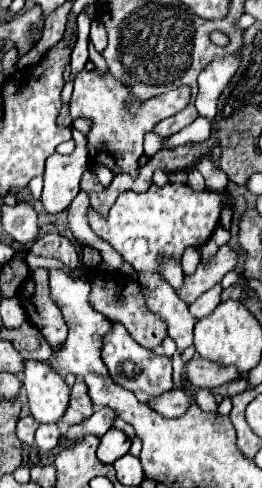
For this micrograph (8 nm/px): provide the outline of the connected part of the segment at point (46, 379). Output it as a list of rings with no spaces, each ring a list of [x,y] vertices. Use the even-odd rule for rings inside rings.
[[[25,360],[23,388],[27,390],[31,416],[39,424],[57,424],[69,406],[69,386],[45,362]]]

